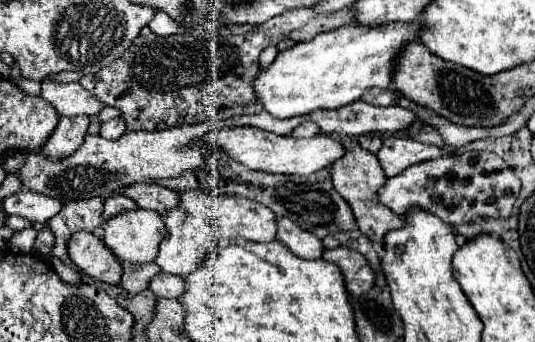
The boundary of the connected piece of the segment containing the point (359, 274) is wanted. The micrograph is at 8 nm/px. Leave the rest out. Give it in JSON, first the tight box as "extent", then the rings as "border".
{"extent":[322,247,374,295],"border":[[[336,247],[326,249],[322,259],[336,263],[346,279],[346,287],[352,295],[362,295],[374,287],[374,271],[370,269],[370,263],[364,255],[360,255],[354,249],[348,247]]]}

